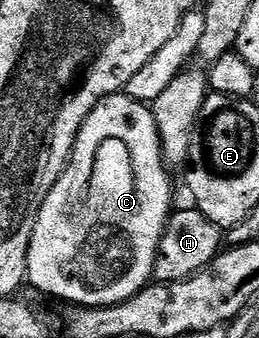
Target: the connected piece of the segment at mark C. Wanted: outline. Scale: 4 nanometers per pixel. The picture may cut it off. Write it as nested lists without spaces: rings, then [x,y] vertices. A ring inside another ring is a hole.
[[[127,93],[106,97],[93,109],[90,117],[86,117],[76,138],[68,168],[62,173],[62,177],[54,185],[54,189],[50,189],[50,197],[46,197],[46,201],[42,205],[42,213],[39,221],[34,225],[34,237],[30,241],[28,250],[27,282],[33,283],[44,295],[53,295],[56,299],[65,299],[63,301],[65,304],[82,307],[109,307],[115,303],[125,303],[130,297],[137,295],[143,287],[149,286],[156,270],[156,254],[168,224],[168,216],[174,210],[172,179],[168,174],[170,171],[165,164],[164,153],[160,149],[160,134],[156,128],[156,119],[152,116],[151,106],[134,101]]]

